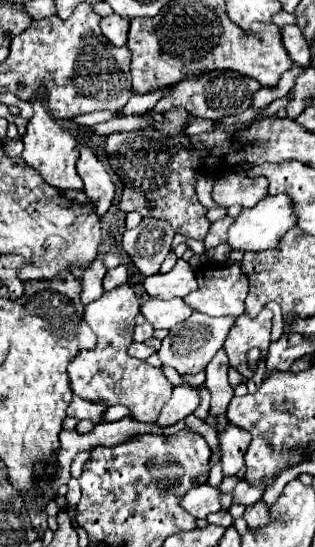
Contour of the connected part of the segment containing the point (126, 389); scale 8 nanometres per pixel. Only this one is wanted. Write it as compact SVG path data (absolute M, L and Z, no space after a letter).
M128 283L106 291L100 299L86 305L84 321L96 333L98 343L94 349L80 351L68 365L68 377L72 393L88 399L92 403L126 405L130 415L144 423L154 423L160 415L160 409L170 399L174 385L166 379L162 369L150 367L146 361L130 357L126 351L132 343L132 333L136 327L136 317L140 315L138 299Z

